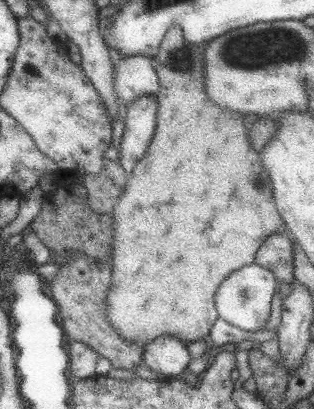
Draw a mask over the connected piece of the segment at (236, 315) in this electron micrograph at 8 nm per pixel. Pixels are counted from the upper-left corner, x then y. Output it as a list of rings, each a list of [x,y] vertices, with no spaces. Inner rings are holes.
[[[254,262],[238,268],[221,281],[216,290],[214,305],[218,317],[245,332],[261,331],[269,318],[269,302],[276,292],[275,279],[272,272]]]

